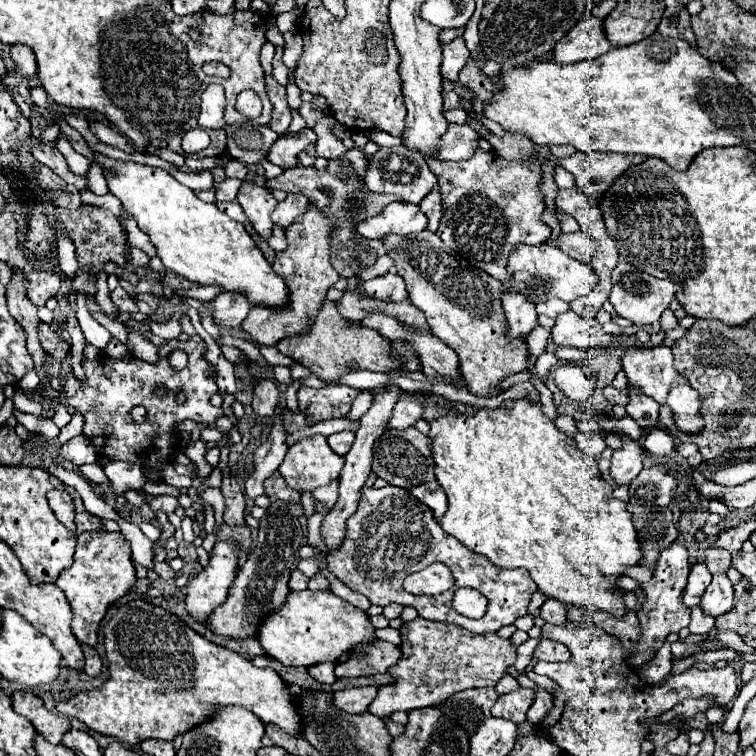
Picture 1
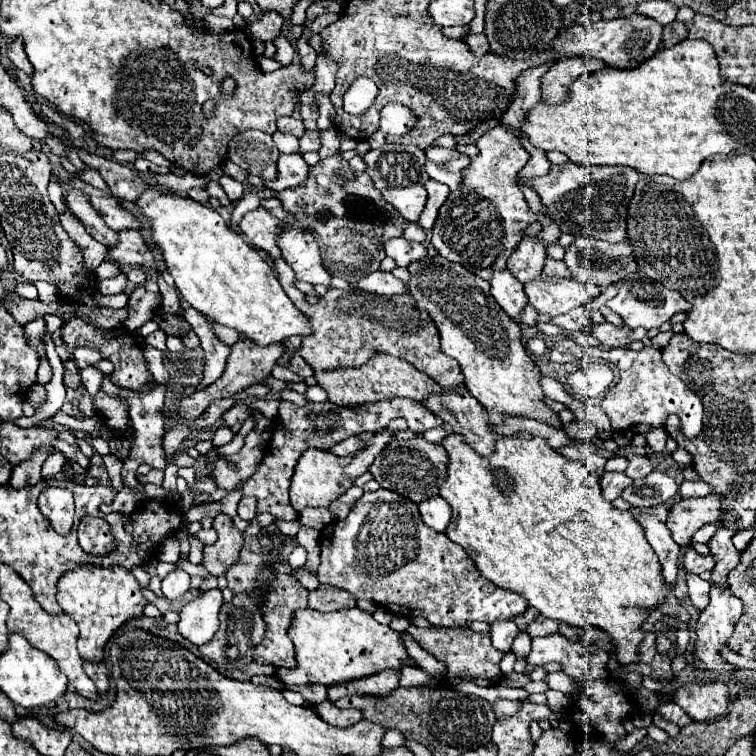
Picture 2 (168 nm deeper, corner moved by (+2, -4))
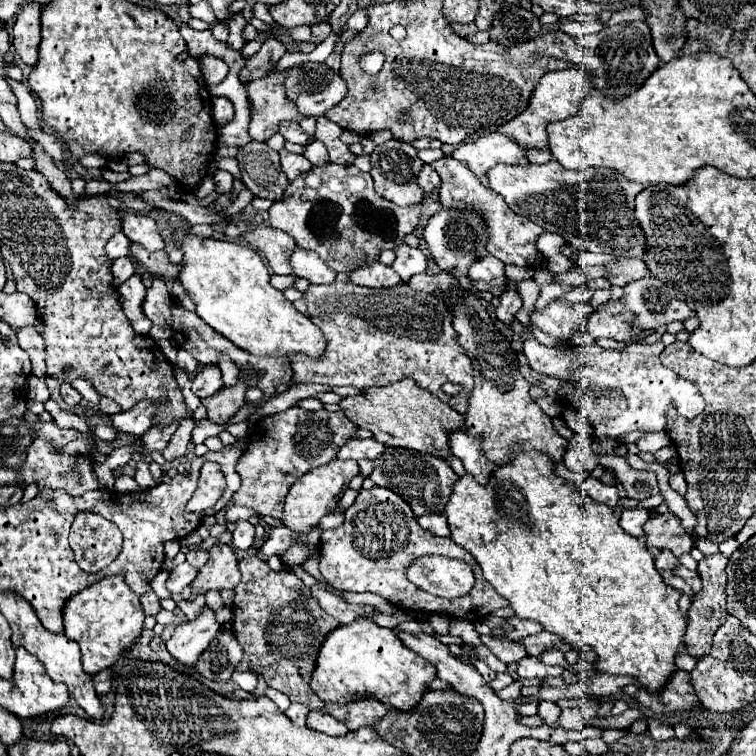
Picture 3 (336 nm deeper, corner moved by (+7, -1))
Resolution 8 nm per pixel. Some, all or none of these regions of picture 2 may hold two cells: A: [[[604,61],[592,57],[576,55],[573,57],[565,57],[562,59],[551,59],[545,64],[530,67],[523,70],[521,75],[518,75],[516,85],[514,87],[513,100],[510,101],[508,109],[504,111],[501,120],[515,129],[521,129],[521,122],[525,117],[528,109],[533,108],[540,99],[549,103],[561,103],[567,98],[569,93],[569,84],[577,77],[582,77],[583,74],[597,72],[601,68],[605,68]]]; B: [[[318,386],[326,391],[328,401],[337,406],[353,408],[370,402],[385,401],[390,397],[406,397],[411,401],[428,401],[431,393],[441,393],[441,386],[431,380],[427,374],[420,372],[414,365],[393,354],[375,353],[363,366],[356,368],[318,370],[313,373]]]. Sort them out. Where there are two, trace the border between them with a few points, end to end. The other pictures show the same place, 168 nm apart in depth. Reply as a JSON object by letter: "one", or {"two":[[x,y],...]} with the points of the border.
{"A":{"two":[[556,60],[540,78],[540,94],[542,98]]},"B":"one"}

